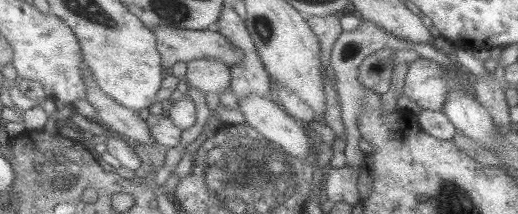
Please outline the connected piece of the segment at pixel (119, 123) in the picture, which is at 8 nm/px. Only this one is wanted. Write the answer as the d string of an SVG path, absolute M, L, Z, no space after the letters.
M86 61L83 69L85 69L85 83L88 91L87 102L96 110L97 121L102 126L106 125L114 132L129 137L131 141L136 140L140 144L157 143L147 121L144 121L135 110L127 109L108 98L95 81Z

